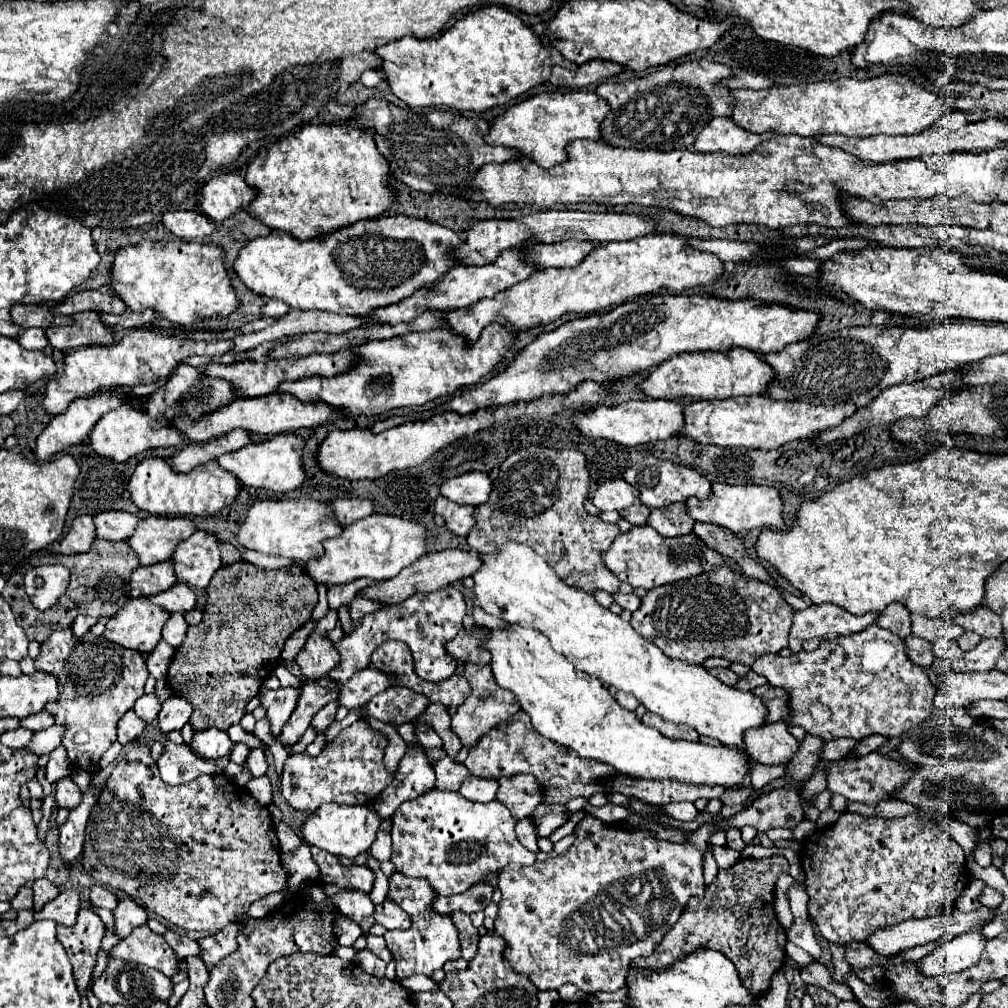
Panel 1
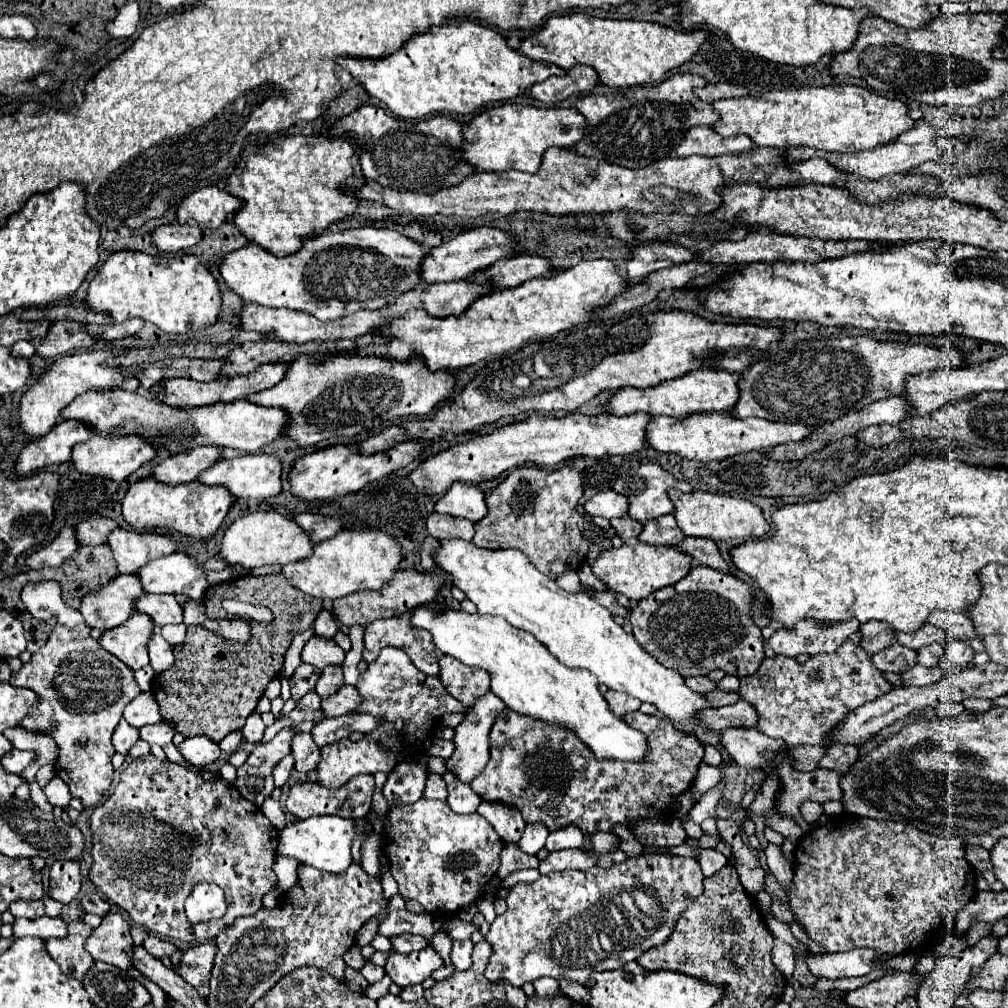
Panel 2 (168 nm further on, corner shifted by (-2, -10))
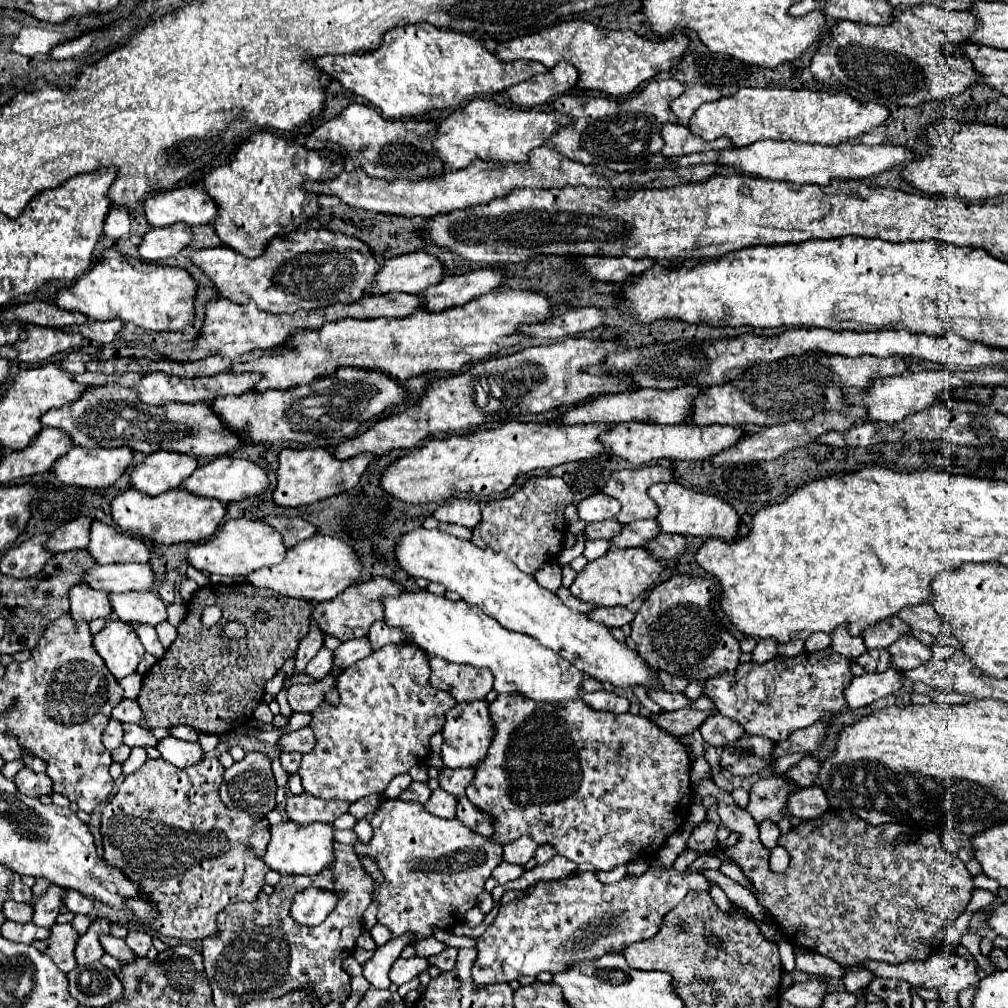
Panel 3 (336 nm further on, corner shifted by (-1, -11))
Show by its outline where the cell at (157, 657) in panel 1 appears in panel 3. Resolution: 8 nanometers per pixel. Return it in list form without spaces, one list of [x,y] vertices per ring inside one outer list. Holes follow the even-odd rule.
[[[137,623],[137,625],[133,625],[133,627],[135,627],[135,633],[139,635],[145,651],[151,653],[151,655],[155,655],[155,657],[159,659],[159,657],[165,653],[165,649],[161,647],[161,643],[159,643],[159,639],[157,639],[155,627],[153,627],[153,625],[145,625],[145,623]]]

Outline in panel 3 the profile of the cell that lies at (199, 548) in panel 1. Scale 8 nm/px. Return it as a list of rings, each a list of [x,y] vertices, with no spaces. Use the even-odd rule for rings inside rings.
[[[93,563],[83,573],[83,583],[91,589],[105,593],[125,591],[149,591],[155,583],[155,575],[149,565],[127,563],[127,565],[99,565]]]

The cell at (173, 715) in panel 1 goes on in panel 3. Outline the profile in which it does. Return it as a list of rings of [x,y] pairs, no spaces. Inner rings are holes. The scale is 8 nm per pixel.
[[[123,723],[123,743],[131,749],[133,747],[147,747],[147,745],[157,745],[157,737],[151,731],[141,729],[135,723]]]

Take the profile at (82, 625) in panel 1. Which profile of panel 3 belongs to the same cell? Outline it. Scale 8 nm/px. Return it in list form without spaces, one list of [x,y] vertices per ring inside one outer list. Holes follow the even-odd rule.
[[[75,585],[73,589],[69,589],[69,613],[73,617],[73,621],[93,621],[99,617],[109,617],[111,609],[109,609],[109,599],[107,593],[89,589],[87,585]]]

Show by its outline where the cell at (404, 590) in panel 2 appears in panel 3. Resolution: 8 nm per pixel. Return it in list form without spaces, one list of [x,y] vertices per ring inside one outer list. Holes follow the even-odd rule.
[[[375,577],[367,583],[355,583],[349,589],[345,589],[339,597],[331,601],[321,601],[315,605],[311,619],[317,623],[321,633],[331,635],[339,641],[349,641],[349,639],[359,639],[369,633],[369,627],[375,621],[383,619],[383,609],[381,609],[381,597],[391,597],[401,593],[401,585],[385,579],[385,577]]]

